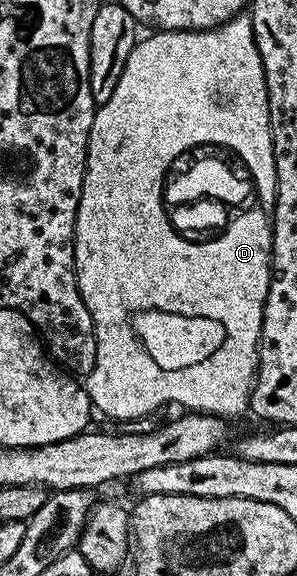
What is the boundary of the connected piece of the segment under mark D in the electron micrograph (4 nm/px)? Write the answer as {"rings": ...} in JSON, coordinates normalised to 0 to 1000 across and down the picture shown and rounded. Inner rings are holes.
{"rings":[[[845,28],[778,30],[758,43],[731,50],[572,50],[515,56],[515,64],[461,69],[451,89],[438,89],[438,102],[424,102],[424,116],[411,116],[411,137],[397,137],[397,151],[384,151],[384,165],[327,188],[316,214],[296,236],[296,283],[283,290],[283,323],[276,345],[263,352],[256,375],[256,490],[269,500],[269,517],[310,549],[310,575],[323,580],[323,635],[290,656],[296,691],[313,705],[337,710],[364,724],[391,731],[444,731],[455,724],[485,724],[549,703],[609,703],[609,712],[653,717],[717,717],[724,724],[785,727],[805,717],[835,717],[848,668],[862,661],[862,641],[875,634],[875,583],[889,559],[889,528],[902,500],[916,490],[916,385],[882,359],[916,363],[929,358],[929,307],[899,304],[781,304],[801,314],[828,318],[848,335],[828,335],[822,349],[835,352],[835,370],[801,359],[788,349],[754,345],[754,339],[721,339],[714,332],[640,332],[646,307],[633,297],[613,297],[613,283],[599,278],[620,252],[646,245],[768,245],[768,252],[795,252],[835,281],[869,288],[882,297],[926,295],[923,255],[916,253],[916,215],[902,191],[902,153],[889,111],[869,95],[862,63],[848,52]],[[593,314],[620,314],[613,328],[620,345],[572,345],[572,321]]]}

